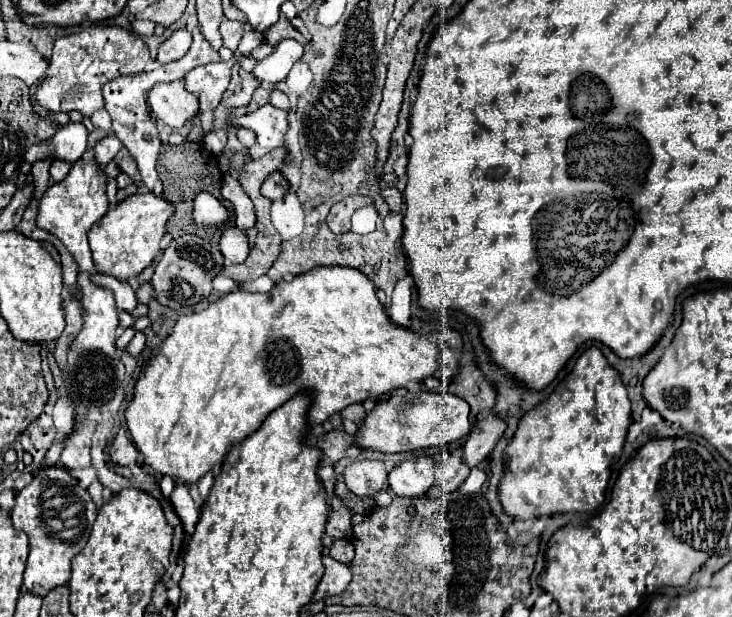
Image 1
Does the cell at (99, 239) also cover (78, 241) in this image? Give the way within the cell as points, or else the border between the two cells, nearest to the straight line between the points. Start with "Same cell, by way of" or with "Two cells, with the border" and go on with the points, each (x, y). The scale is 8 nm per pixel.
Two cells, with the border (109, 210), (88, 231), (92, 259), (94, 260), (97, 272), (115, 277), (120, 281), (128, 281)

